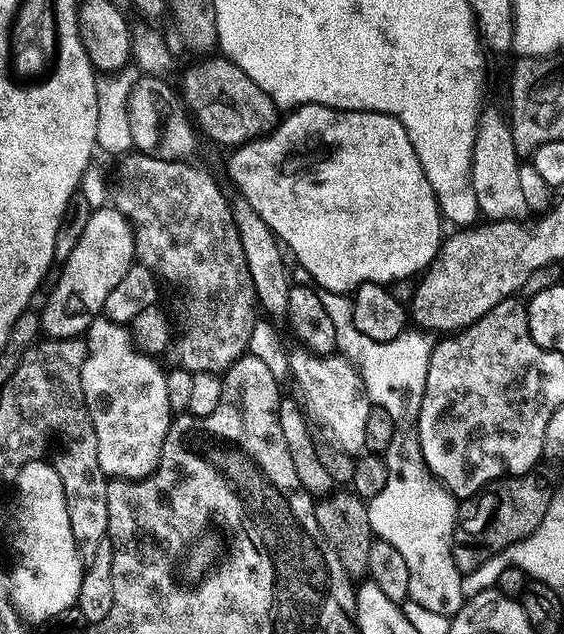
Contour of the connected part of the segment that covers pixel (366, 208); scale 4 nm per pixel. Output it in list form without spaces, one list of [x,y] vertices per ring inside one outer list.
[[[305,103],[303,107],[293,108],[287,115],[290,116],[287,119],[285,116],[273,131],[245,142],[235,150],[238,152],[230,159],[230,179],[238,186],[237,190],[240,194],[264,217],[264,221],[274,230],[275,235],[285,244],[288,251],[290,246],[289,254],[297,259],[302,255],[302,247],[306,247],[306,243],[302,243],[302,183],[346,183],[346,211],[354,215],[354,283],[356,286],[360,288],[365,283],[392,285],[398,279],[408,279],[425,272],[437,257],[438,250],[442,248],[444,220],[441,211],[438,210],[438,199],[436,196],[430,199],[430,194],[434,190],[432,185],[426,187],[428,177],[424,177],[420,157],[416,157],[416,149],[412,141],[408,141],[408,133],[402,122],[394,115],[385,115],[382,111],[337,111],[334,107],[325,107],[319,103]]]

